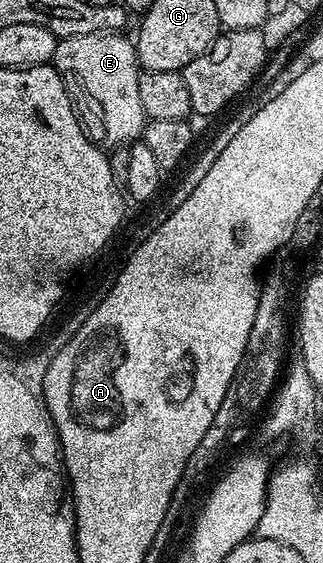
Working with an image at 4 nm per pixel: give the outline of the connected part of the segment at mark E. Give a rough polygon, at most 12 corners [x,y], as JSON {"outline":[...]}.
{"outline":[[59,39],[52,61],[96,102],[112,146],[146,125],[135,43]]}

